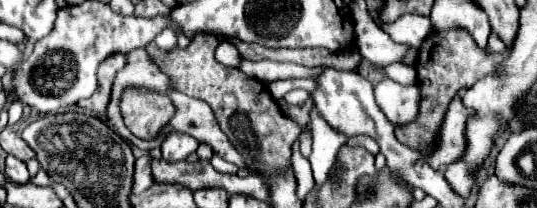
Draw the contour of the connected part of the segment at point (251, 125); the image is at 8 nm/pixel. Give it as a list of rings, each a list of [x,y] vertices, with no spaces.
[[[197,34],[187,50],[177,48],[173,52],[163,52],[155,44],[149,44],[145,50],[161,66],[161,70],[173,78],[173,86],[177,90],[205,100],[211,106],[219,128],[243,156],[249,170],[265,172],[265,176],[277,176],[291,166],[291,148],[299,136],[299,124],[281,112],[261,80],[249,78],[237,68],[219,64],[214,56],[218,45],[217,36]]]

